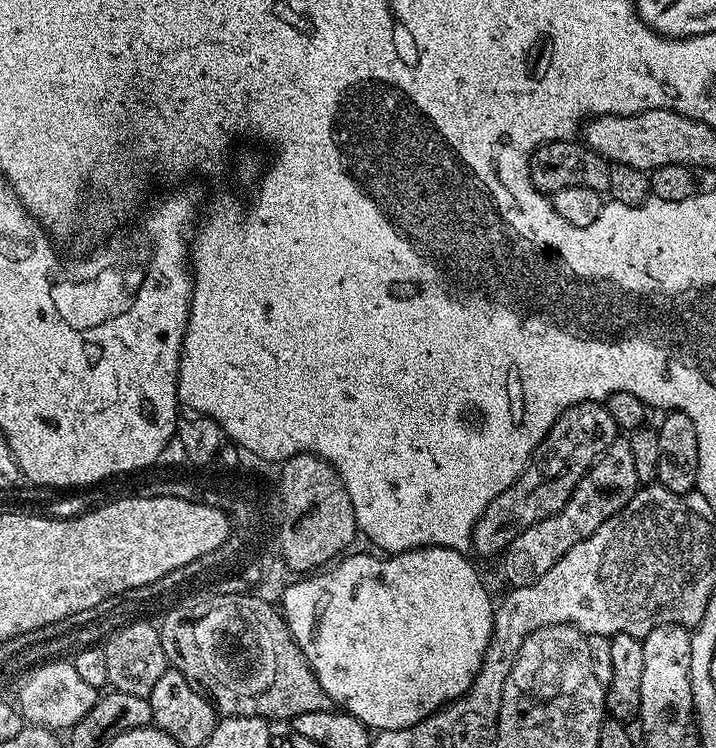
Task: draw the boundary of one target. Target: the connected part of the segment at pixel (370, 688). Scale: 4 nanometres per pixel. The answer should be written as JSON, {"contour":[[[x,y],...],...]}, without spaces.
{"contour":[[[412,548],[409,552],[395,554],[376,554],[372,560],[352,560],[349,566],[338,570],[320,570],[312,577],[299,579],[298,587],[290,588],[282,596],[282,615],[288,623],[290,634],[308,659],[308,665],[314,670],[322,690],[331,698],[333,705],[349,712],[354,718],[376,732],[402,730],[422,722],[427,716],[433,716],[439,708],[465,695],[469,686],[474,682],[480,668],[484,667],[484,658],[488,645],[494,640],[494,600],[488,597],[488,588],[482,577],[476,573],[476,568],[464,557],[463,551],[454,548]]]}

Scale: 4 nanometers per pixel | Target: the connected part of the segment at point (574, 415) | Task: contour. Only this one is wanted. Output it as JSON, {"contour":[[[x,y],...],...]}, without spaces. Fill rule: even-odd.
{"contour":[[[600,402],[575,404],[554,422],[546,438],[532,453],[528,467],[478,518],[472,531],[471,547],[484,556],[499,557],[529,524],[562,510],[580,479],[588,473],[607,448],[618,439],[614,418]]]}

